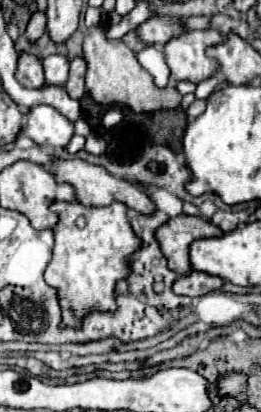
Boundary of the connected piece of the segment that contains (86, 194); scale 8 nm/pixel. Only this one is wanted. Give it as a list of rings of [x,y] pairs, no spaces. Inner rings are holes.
[[[57,160],[57,164],[51,166],[51,172],[55,172],[59,182],[69,182],[75,188],[77,202],[81,202],[85,206],[109,206],[111,202],[123,202],[131,210],[137,210],[145,216],[155,212],[155,204],[143,190],[139,190],[135,184],[131,184],[127,180],[111,176],[103,166],[93,166],[85,160]]]

